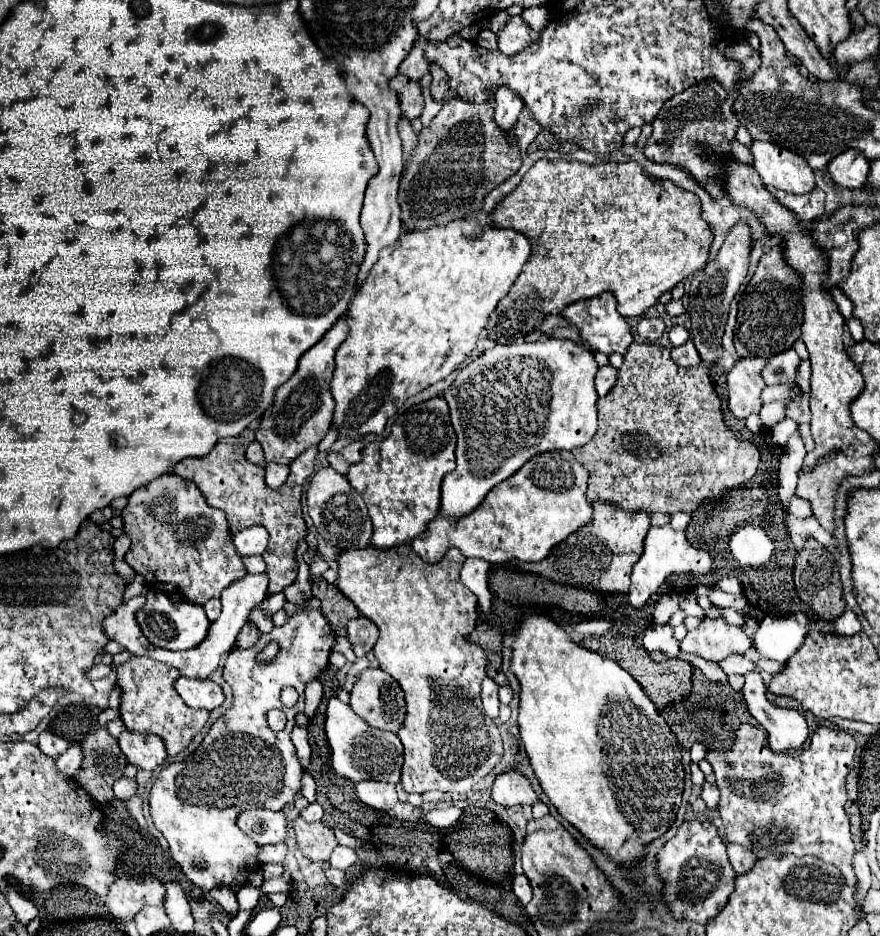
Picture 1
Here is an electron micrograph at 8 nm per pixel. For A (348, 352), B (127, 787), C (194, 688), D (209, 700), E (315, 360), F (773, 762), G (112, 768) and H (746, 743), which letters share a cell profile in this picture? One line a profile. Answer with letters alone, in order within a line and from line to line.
A
B
C D
E
F H
G

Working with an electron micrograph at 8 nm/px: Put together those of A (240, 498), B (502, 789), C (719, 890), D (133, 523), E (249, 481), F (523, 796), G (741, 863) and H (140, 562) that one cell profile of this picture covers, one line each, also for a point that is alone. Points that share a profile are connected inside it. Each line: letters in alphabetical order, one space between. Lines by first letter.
A E
B F
C
D H
G

